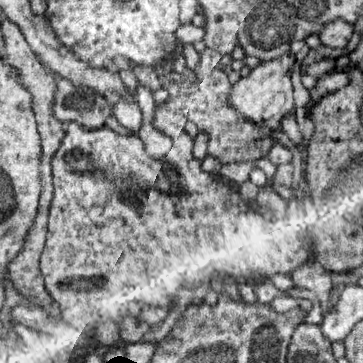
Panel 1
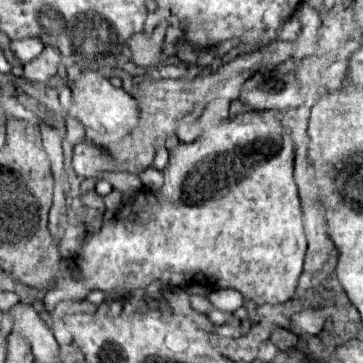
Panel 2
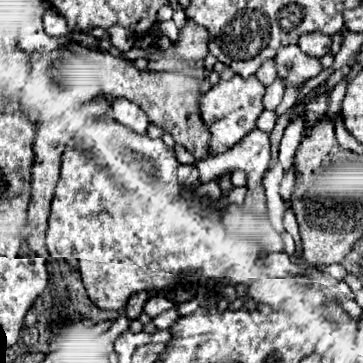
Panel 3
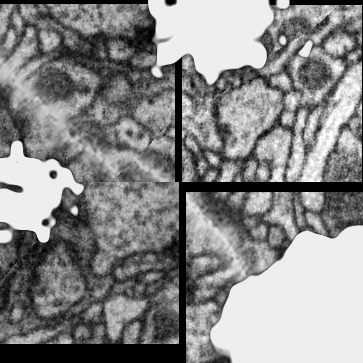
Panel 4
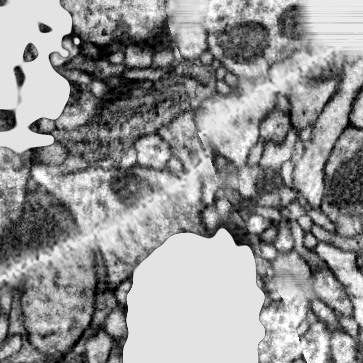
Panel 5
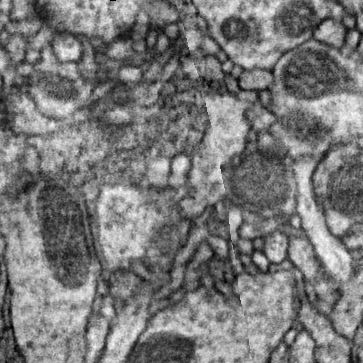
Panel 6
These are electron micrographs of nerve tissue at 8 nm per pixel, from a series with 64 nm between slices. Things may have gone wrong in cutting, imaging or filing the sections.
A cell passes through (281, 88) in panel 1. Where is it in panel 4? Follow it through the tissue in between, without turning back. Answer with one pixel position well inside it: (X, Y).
(245, 113)

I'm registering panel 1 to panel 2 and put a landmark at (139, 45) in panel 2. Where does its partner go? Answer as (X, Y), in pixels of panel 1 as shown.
(208, 61)

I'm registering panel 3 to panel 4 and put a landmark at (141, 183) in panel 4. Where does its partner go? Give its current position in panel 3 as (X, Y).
(123, 205)

